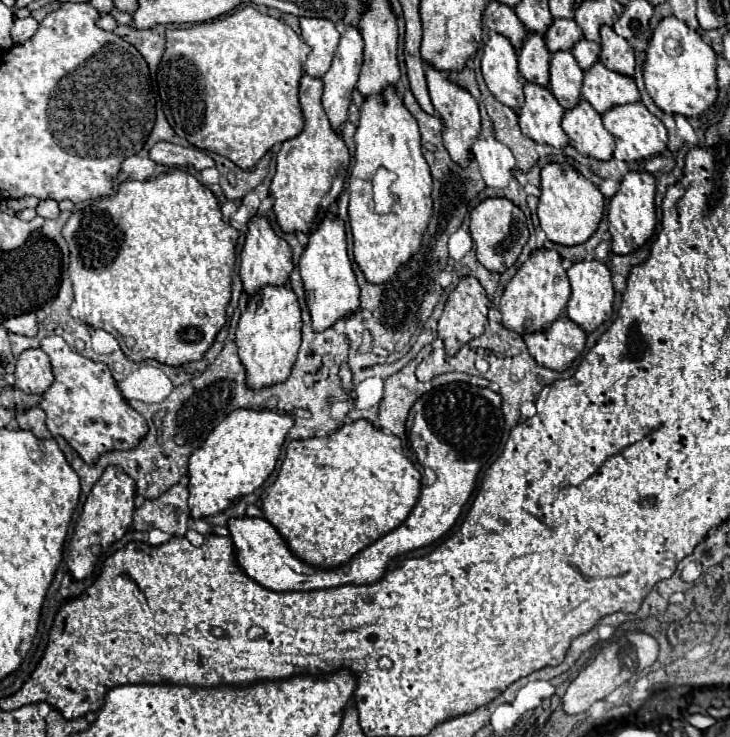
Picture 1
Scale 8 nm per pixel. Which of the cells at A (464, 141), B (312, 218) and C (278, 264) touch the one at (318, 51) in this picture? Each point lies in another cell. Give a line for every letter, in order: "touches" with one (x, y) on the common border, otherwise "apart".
A: apart
B: touches (312, 75)
C: apart

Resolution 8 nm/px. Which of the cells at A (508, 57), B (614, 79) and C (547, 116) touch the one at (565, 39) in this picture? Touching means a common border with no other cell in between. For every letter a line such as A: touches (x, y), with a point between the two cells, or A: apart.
A: apart
B: apart
C: apart

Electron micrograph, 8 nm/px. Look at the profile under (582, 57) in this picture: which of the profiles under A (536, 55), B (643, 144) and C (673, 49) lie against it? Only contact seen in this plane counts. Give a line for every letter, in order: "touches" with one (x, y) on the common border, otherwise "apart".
A: apart
B: apart
C: apart

